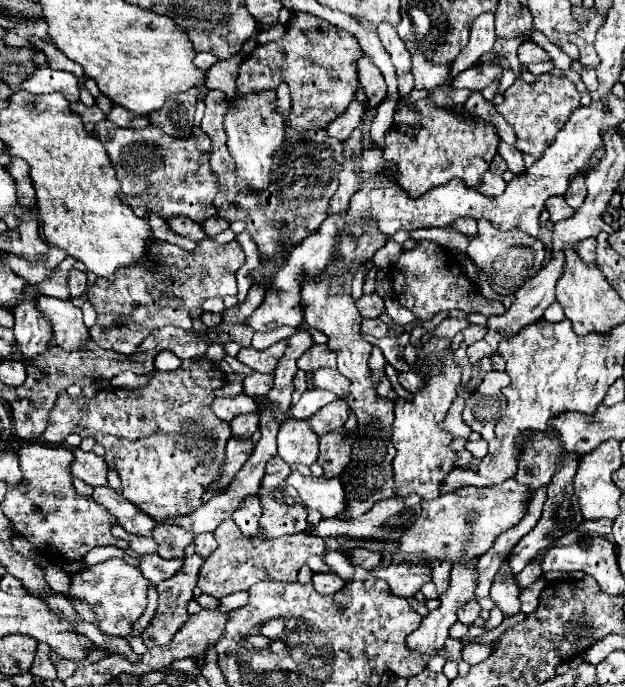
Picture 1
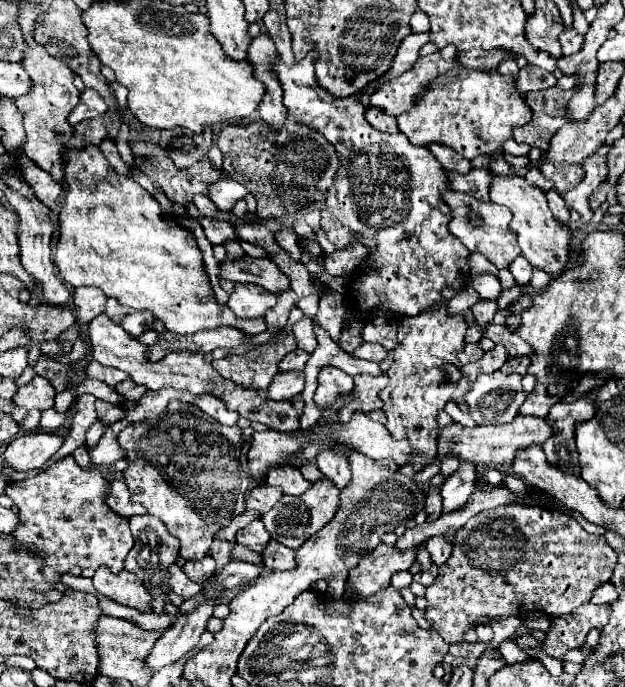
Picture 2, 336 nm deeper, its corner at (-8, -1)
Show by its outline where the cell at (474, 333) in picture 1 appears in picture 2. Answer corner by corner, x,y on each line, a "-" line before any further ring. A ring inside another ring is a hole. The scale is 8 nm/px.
479,301
479,303
475,303
473,305
473,315
475,315
475,319
477,319
477,323
479,325
483,325
483,327
487,327
491,321
493,321
493,315
497,313
497,305
495,305
495,301

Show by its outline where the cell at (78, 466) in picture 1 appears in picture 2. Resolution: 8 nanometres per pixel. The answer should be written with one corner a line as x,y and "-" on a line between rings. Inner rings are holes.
111,479
109,481
109,491
107,491
107,505
119,513
121,517
133,517
133,515
143,515
145,509
143,505
139,503
133,503
129,499
129,491
127,491
127,485
123,479

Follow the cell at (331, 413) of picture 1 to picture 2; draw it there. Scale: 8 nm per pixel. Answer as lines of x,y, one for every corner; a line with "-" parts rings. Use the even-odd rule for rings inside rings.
325,477
319,483
313,483
313,487
303,495
299,495
297,499
291,495
285,495
285,499
281,499
275,505
275,509
271,509
261,517
261,521
265,523
267,531
275,541
291,549
299,549
311,535
315,535
321,527
325,527
333,519
337,507
339,507
339,487

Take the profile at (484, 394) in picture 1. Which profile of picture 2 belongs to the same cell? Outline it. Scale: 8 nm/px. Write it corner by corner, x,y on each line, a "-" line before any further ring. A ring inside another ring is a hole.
499,371
481,375
471,393
465,397
471,407
471,417
477,425
509,423
517,417
525,393
521,389
521,375
503,375

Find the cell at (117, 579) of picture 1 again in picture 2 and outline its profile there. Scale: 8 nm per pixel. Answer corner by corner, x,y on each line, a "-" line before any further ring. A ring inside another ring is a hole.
99,567
95,571
93,585
99,593
111,597
115,603
133,607
139,613
151,613
151,593
145,589
143,581
139,581
139,577
135,577
127,569
113,573
111,569

